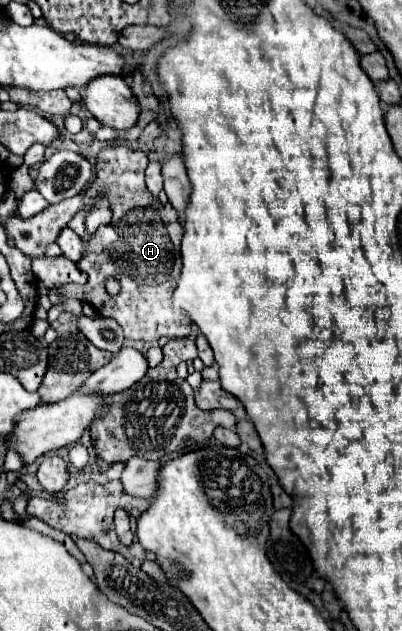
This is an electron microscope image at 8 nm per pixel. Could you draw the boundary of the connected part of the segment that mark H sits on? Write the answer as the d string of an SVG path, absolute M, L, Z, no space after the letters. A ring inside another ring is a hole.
M105 146L97 156L95 168L95 180L89 184L87 192L105 190L113 218L109 224L99 226L95 234L89 234L85 226L87 208L77 212L77 216L69 222L69 228L85 244L85 256L77 262L77 268L85 270L89 280L85 284L63 284L59 286L59 294L87 302L101 316L113 318L123 328L127 340L153 342L159 338L187 338L191 334L191 320L183 310L175 308L171 300L181 272L179 244L183 226L177 218L167 222L163 216L177 214L177 210L169 204L161 204L145 188L145 152L131 150L127 146ZM109 276L121 284L121 292L115 296L105 290L105 280Z

